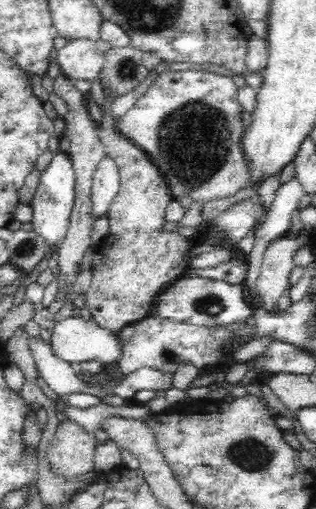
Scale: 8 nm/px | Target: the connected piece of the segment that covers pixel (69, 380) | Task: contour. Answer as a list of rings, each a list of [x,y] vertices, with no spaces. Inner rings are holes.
[[[30,336],[28,349],[35,360],[38,372],[59,398],[66,397],[73,392],[85,392],[100,397],[102,402],[116,405],[116,407],[127,404],[120,396],[105,396],[103,392],[93,386],[87,388],[76,378],[74,367],[70,363],[56,358],[52,353],[52,348],[41,337]]]

